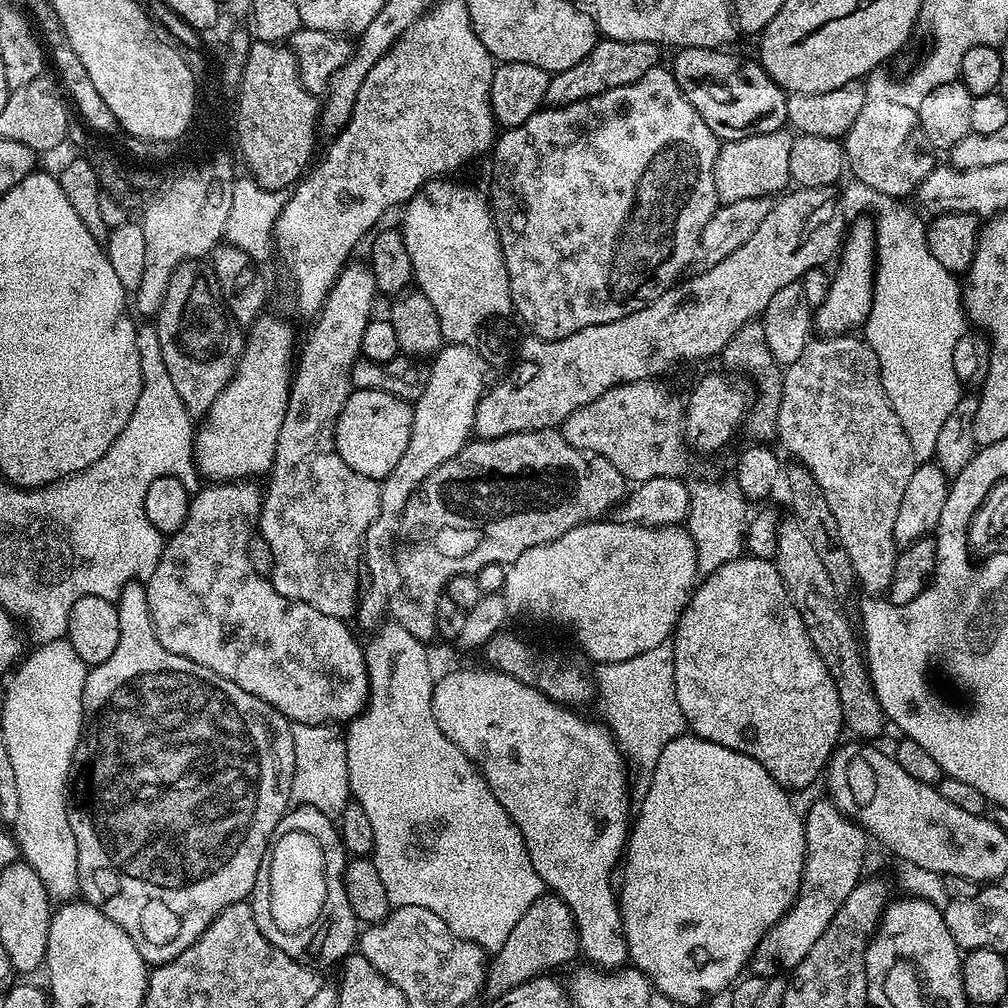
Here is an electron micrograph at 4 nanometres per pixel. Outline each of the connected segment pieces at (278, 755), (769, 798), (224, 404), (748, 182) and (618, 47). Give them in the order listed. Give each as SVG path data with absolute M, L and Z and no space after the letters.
M143 583L126 585L120 591L116 610L120 616L120 633L114 654L101 664L91 665L84 683L84 726L80 734L80 746L74 757L74 775L70 780L68 821L78 846L79 895L87 903L99 908L106 918L113 920L128 935L138 954L142 954L145 964L159 966L170 963L187 950L207 930L220 911L251 897L254 878L258 878L258 870L269 855L270 841L277 835L280 820L290 807L291 782L295 774L294 743L291 742L288 717L273 704L262 702L262 698L242 690L242 686L234 686L234 682L222 678L222 674L214 674L214 670L162 646L156 631L152 629L148 589Z
M685 734L677 740L671 740L662 750L656 767L650 773L650 779L652 781L648 784L648 793L640 804L640 817L637 820L635 817L628 834L626 859L622 864L624 885L618 888L618 916L622 921L624 941L628 944L628 960L648 979L652 987L663 996L669 996L678 1006L700 1004L707 996L722 991L724 987L725 991L745 971L758 942L796 901L806 854L804 821L801 813L796 813L795 806L788 801L789 793L781 788L778 781L770 778L770 774L758 762L754 762L754 758L709 740L701 740L695 734Z
M261 315L247 329L248 341L243 341L236 360L236 370L230 382L214 398L214 406L195 425L192 442L192 458L196 462L196 471L201 477L209 476L212 482L247 481L259 478L271 469L276 457L278 434L282 430L282 418L286 418L288 409L288 391L292 389L294 375L294 348L292 352L292 332L284 320L276 316Z
M781 130L741 140L723 141L717 147L714 162L714 190L717 201L720 204L729 204L738 202L742 198L762 198L763 196L772 198L783 193L789 187L792 178L790 146L793 139L791 131Z
M597 39L590 54L586 54L582 62L574 62L574 66L555 73L549 79L544 104L554 108L564 108L568 104L582 102L586 98L609 92L615 88L630 86L638 82L642 74L646 74L661 63L660 52L661 49L657 45L645 40Z

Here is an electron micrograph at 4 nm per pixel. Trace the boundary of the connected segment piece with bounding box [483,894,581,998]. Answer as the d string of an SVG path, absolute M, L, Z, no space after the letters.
M555 894L537 898L534 906L522 914L518 926L510 930L510 938L491 957L488 975L484 977L483 991L495 998L512 988L525 984L535 976L551 973L581 955L580 932L576 929L576 918L570 906Z

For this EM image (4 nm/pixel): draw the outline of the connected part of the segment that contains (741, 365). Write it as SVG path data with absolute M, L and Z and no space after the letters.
M755 320L743 324L730 342L721 352L720 358L724 360L727 371L737 374L736 372L747 372L756 382L756 398L749 405L745 413L745 419L742 425L751 441L768 442L776 436L778 410L781 408L782 390L784 389L783 369L774 359L770 348L766 343L765 328L761 321Z

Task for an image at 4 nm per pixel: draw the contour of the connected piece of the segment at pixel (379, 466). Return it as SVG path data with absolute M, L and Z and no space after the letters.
M353 391L336 420L336 449L346 466L371 480L383 481L390 474L390 470L398 466L398 458L406 454L413 411L413 405L409 401L400 400L385 392Z

